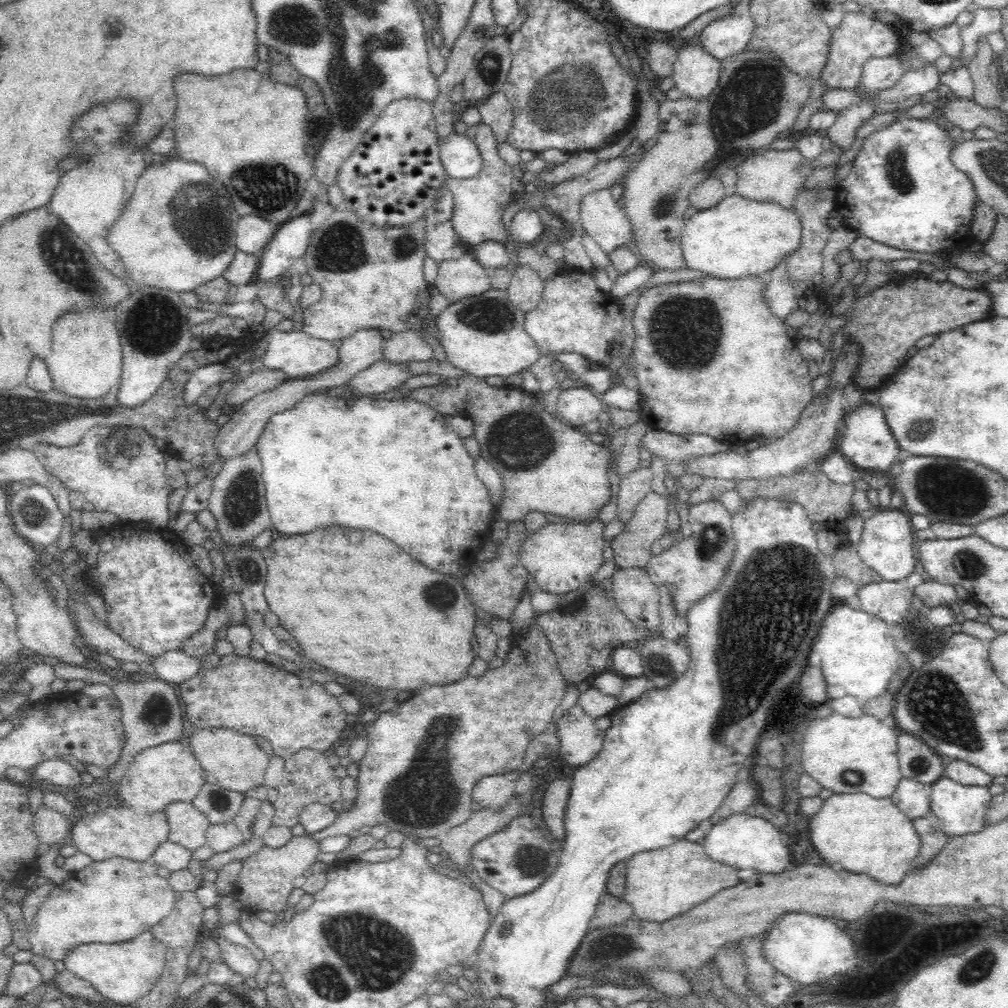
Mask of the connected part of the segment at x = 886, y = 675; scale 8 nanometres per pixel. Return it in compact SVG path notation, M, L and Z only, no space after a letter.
M853 602L834 606L828 612L828 616L824 618L824 622L820 626L820 634L814 640L812 650L816 650L815 653L818 653L821 658L822 666L820 667L827 684L842 686L846 690L846 695L856 696L856 699L862 702L884 695L890 686L892 676L898 672L900 652L896 650L890 626L880 618L860 610Z

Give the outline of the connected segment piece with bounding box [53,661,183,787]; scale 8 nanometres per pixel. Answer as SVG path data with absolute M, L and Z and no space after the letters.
M53 662L54 674L58 678L65 680L83 680L93 681L107 685L114 691L114 695L119 701L121 708L121 724L125 732L125 743L120 753L119 759L107 770L106 774L109 780L116 787L120 784L120 778L125 774L129 762L140 754L142 750L153 746L158 746L162 743L183 740L182 734L182 707L180 700L176 696L173 684L152 677L145 681L133 682L128 679L117 679L96 672L93 668L84 668L83 666L72 666L62 662Z

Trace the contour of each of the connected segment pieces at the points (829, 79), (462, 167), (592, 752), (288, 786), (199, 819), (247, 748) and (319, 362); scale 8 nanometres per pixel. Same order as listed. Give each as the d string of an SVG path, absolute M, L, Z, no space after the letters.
M866 10L847 12L838 28L832 29L832 40L828 50L828 62L820 76L826 83L826 92L832 88L850 90L859 86L863 76L864 62L868 58L888 58L902 49L902 37L892 23L879 21Z
M450 134L441 145L440 160L451 181L472 178L480 172L483 160L466 134Z
M576 705L556 722L553 730L560 741L559 756L564 765L581 767L596 758L603 745L604 731L597 729L594 720Z
M300 748L298 752L285 759L283 779L275 788L278 791L273 803L275 813L272 824L292 828L298 822L298 816L306 805L319 802L330 806L341 798L341 779L334 773L334 767L328 763L328 752L318 752L316 749Z
M172 802L164 811L170 827L168 841L190 851L207 844L206 832L211 822L192 803Z
M206 728L197 729L187 742L205 770L208 783L242 793L263 784L269 755L258 746L254 737L240 734L232 728Z
M270 329L266 336L268 344L266 352L262 354L262 367L278 368L290 379L306 378L322 372L325 368L330 368L338 362L340 355L338 349L332 345L331 341L320 340L306 334L304 331L283 332Z

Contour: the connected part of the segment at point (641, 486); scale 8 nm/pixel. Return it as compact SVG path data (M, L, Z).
M640 467L621 480L616 517L618 516L624 525L632 518L635 506L652 491L652 477L651 468Z

